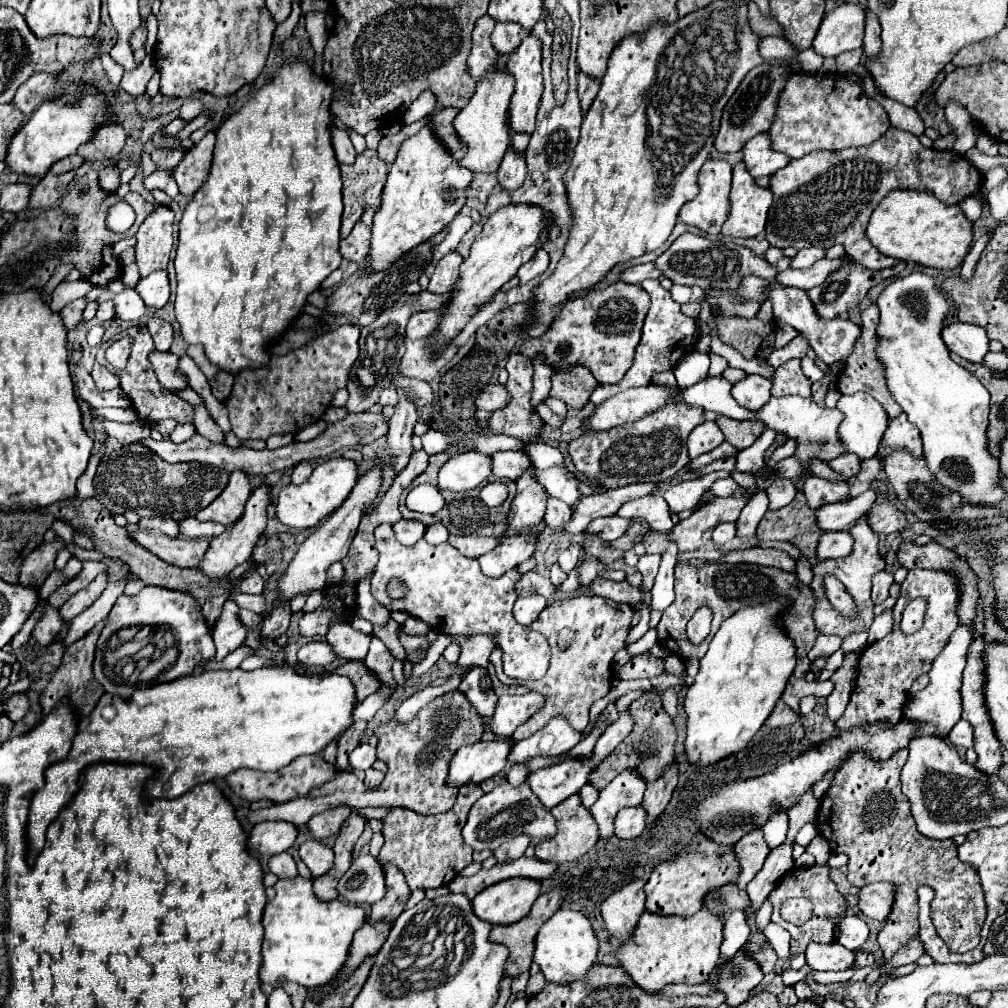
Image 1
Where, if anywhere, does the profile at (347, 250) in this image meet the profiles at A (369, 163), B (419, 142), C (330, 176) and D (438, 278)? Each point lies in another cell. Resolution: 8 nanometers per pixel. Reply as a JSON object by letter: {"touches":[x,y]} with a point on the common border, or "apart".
{"A":{"touches":[351,230]},"B":{"touches":[368,247]},"C":{"touches":[339,250]},"D":"apart"}

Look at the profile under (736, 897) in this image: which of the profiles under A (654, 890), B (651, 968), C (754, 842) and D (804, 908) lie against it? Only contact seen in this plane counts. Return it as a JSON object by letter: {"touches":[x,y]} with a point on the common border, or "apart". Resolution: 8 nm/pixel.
{"A":{"touches":[715,888]},"B":{"touches":[713,912]},"C":{"touches":[739,887]},"D":"apart"}

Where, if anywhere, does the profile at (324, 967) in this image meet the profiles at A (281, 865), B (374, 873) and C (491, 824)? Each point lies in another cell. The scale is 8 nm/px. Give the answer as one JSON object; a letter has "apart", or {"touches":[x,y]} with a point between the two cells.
{"A":{"touches":[288,877]},"B":{"touches":[347,902]},"C":"apart"}

